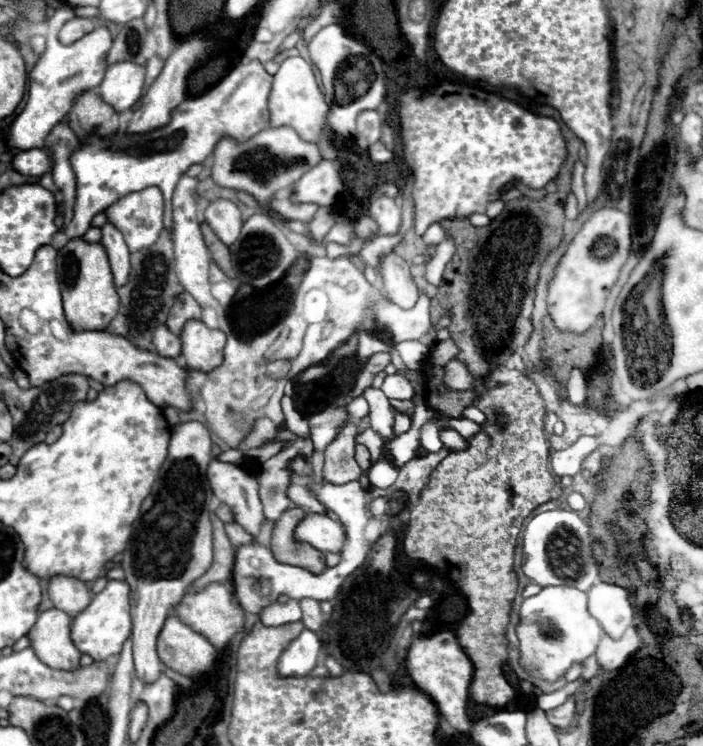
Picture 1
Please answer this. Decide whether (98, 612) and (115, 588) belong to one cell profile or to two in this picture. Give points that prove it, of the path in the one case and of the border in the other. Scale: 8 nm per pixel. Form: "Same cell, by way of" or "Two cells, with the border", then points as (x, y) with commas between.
Same cell, by way of (111, 610)

